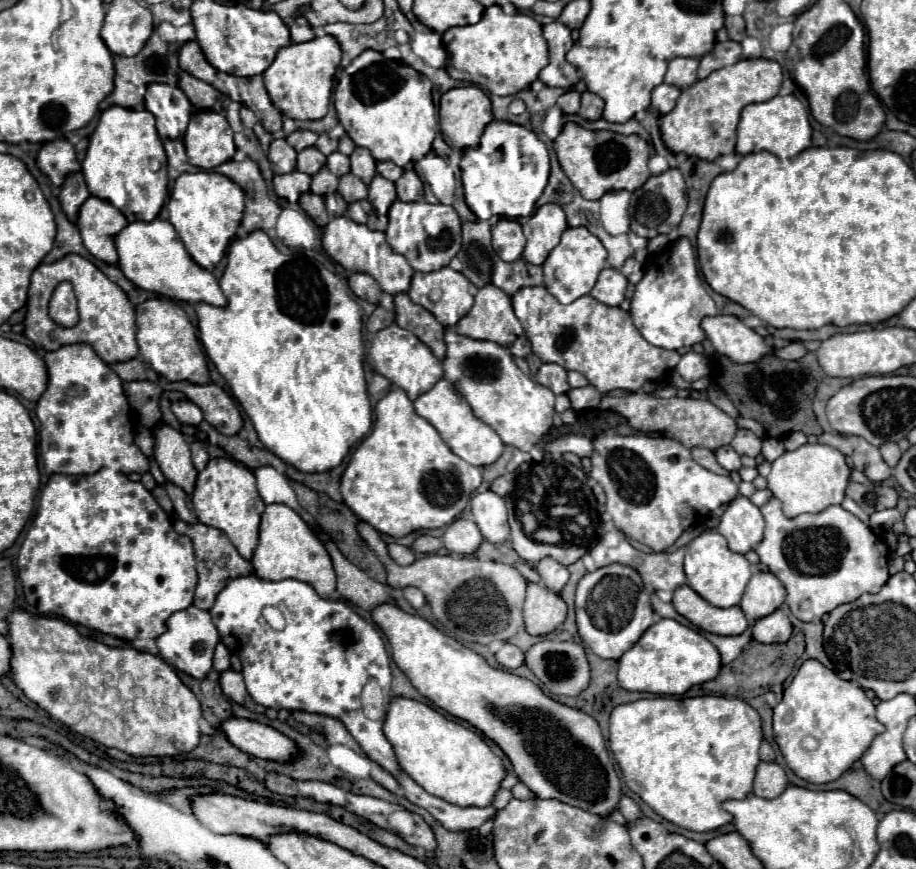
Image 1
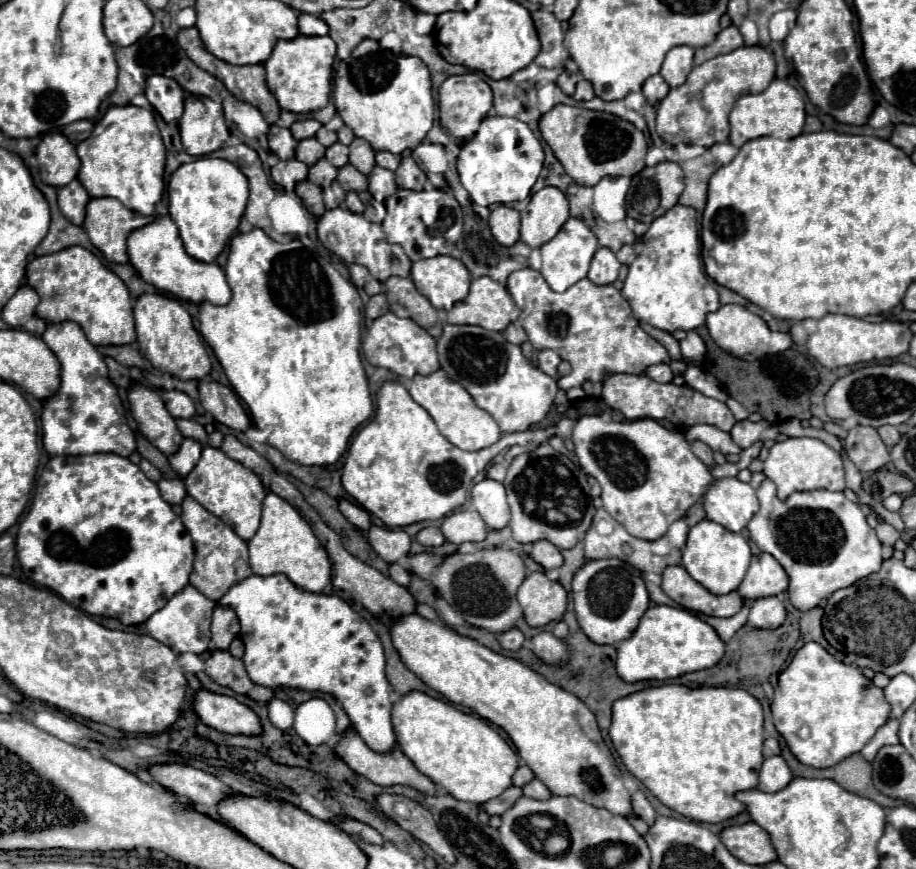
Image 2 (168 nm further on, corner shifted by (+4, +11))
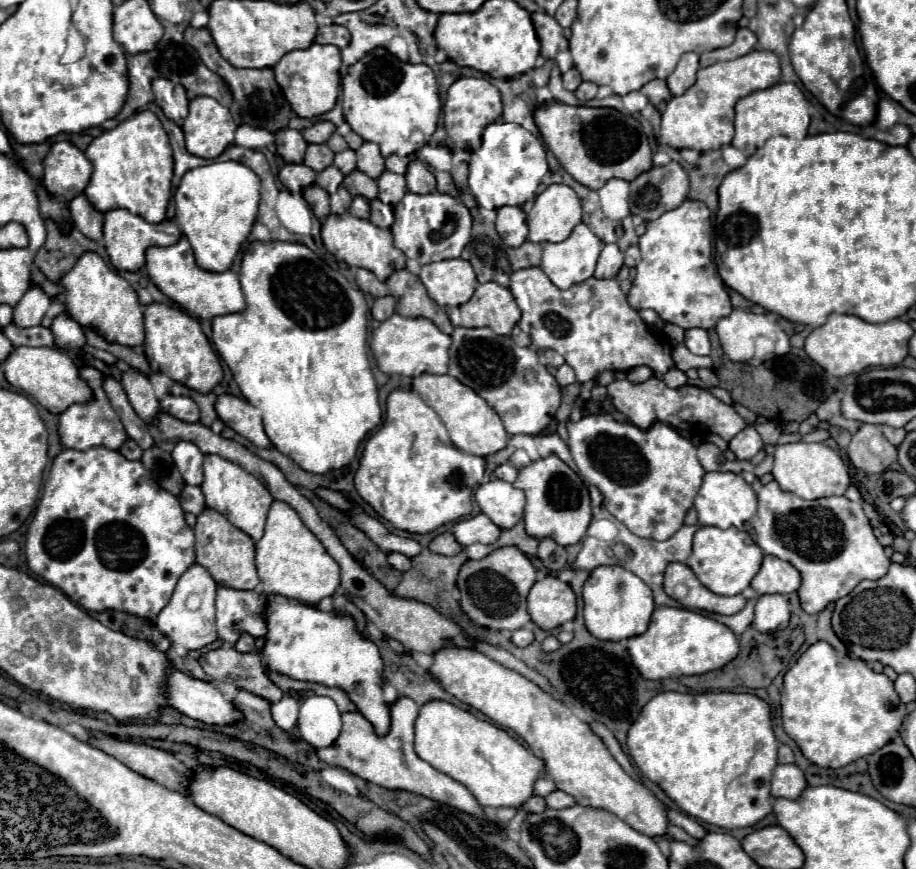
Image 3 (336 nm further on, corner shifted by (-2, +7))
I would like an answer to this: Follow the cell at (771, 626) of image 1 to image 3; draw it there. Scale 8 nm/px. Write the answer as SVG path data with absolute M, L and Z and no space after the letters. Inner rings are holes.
M762 595L756 603L756 619L754 629L760 633L770 633L778 629L786 629L790 621L790 605L786 595Z

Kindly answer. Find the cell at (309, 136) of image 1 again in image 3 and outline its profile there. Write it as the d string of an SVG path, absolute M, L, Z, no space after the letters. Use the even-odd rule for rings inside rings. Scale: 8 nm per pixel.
M318 121L318 123L314 123L312 127L304 129L302 135L304 135L304 139L306 139L308 143L326 143L328 137L334 133L334 129L336 129L336 127L334 127L332 123L328 123L328 121Z

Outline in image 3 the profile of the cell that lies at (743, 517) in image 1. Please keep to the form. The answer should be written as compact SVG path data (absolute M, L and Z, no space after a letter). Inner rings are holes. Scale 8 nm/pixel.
M706 473L704 483L694 499L694 507L698 511L700 525L714 525L720 529L728 529L728 527L742 529L742 525L756 515L758 499L756 499L756 493L752 491L752 487L740 475L736 475L736 473Z

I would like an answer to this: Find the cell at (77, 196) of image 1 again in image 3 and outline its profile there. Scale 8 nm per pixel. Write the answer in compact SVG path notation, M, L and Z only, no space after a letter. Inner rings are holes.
M78 195L70 201L70 219L72 225L84 233L86 237L100 241L102 239L102 213L92 207L92 203L86 199L86 195Z

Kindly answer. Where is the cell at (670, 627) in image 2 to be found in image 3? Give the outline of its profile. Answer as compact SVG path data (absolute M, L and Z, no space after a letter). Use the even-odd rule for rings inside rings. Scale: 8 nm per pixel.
M656 607L648 631L628 639L628 653L644 679L660 681L668 677L702 675L724 667L738 655L738 639L728 627L696 611L682 607Z

